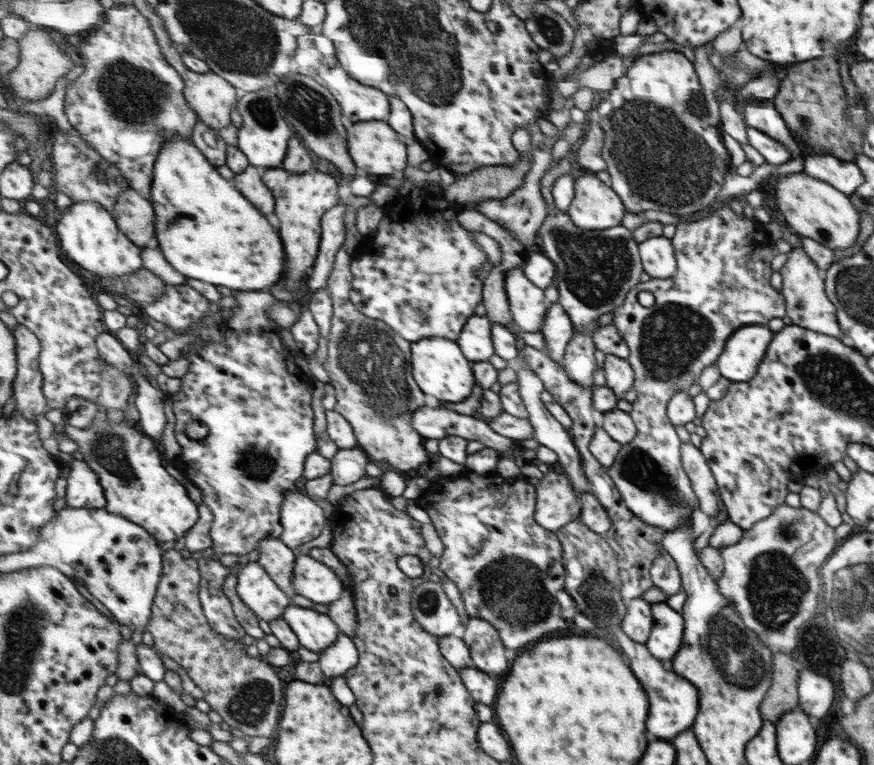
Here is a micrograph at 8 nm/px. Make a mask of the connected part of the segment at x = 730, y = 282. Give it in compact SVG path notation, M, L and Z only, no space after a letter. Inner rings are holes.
M727 204L718 205L717 210L715 210L711 216L706 216L696 222L678 222L675 225L674 235L671 237L671 240L673 248L676 249L677 268L675 274L664 280L647 280L645 282L639 282L627 292L624 302L619 306L616 306L612 312L609 312L612 314L611 323L613 323L613 326L617 329L617 332L621 335L621 338L625 341L625 344L629 349L626 361L632 368L632 389L635 390L636 398L633 402L630 402L631 412L628 413L628 416L631 418L631 421L636 428L636 432L633 440L621 446L619 452L617 452L613 464L607 468L608 476L612 478L612 482L620 493L623 504L629 509L630 513L633 513L639 520L641 520L641 522L653 527L657 526L657 528L662 528L664 531L675 530L682 524L682 522L690 522L691 512L698 506L698 498L693 492L692 484L688 480L687 474L683 472L684 468L681 468L682 462L679 462L679 440L677 440L677 436L675 436L673 426L669 424L667 416L668 400L671 399L676 392L687 391L691 384L697 383L701 371L703 371L705 367L713 365L719 356L723 354L724 344L731 338L733 331L747 325L765 325L771 318L783 318L783 316L787 314L787 306L784 304L784 295L769 286L769 274L771 274L769 260L774 256L771 256L771 248L769 248L767 236L765 236L763 230L759 230L759 226L757 226L755 222L747 220L747 217L743 216L743 214L741 216L734 214ZM641 290L651 292L654 298L652 306L645 307L637 303L637 292L641 292Z

